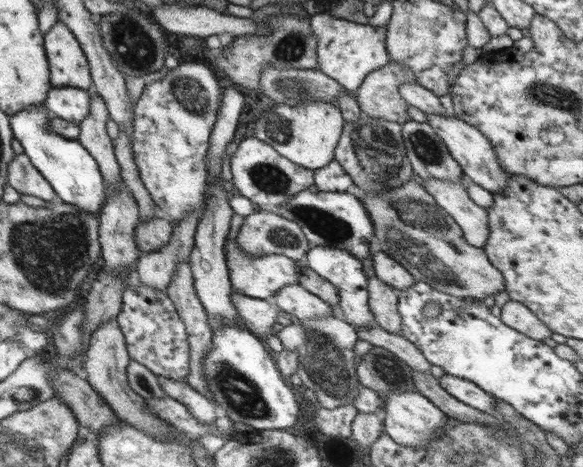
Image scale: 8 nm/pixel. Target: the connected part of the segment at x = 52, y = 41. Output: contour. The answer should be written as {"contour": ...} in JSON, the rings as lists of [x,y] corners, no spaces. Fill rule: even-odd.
{"contour":[[[56,22],[45,36],[53,88],[80,88],[89,91],[93,80],[85,51],[65,22]]]}

